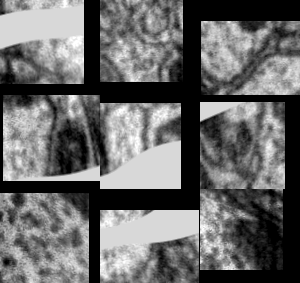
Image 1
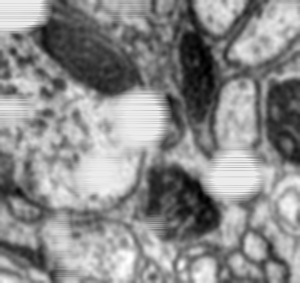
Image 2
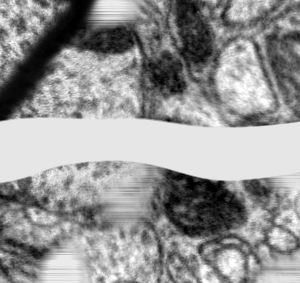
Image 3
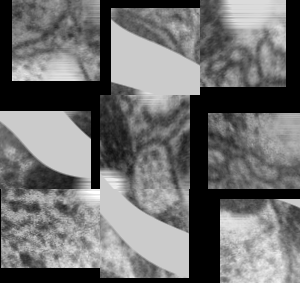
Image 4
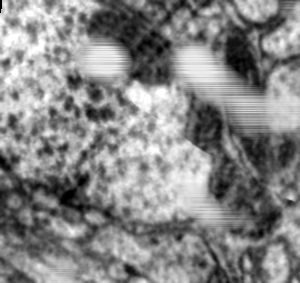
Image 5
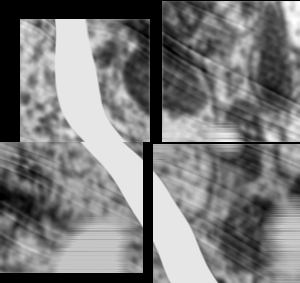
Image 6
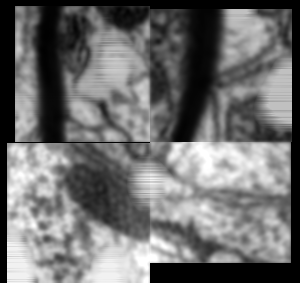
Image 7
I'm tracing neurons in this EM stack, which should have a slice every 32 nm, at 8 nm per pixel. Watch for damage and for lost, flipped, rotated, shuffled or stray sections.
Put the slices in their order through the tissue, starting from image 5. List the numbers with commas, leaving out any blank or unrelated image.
5, 1, 7, 2, 3, 4, 6

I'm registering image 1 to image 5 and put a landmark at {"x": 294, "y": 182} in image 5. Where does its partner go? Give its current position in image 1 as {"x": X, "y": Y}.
{"x": 250, "y": 166}

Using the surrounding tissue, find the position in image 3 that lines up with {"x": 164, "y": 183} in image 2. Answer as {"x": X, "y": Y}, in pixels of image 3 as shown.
{"x": 182, "y": 179}

